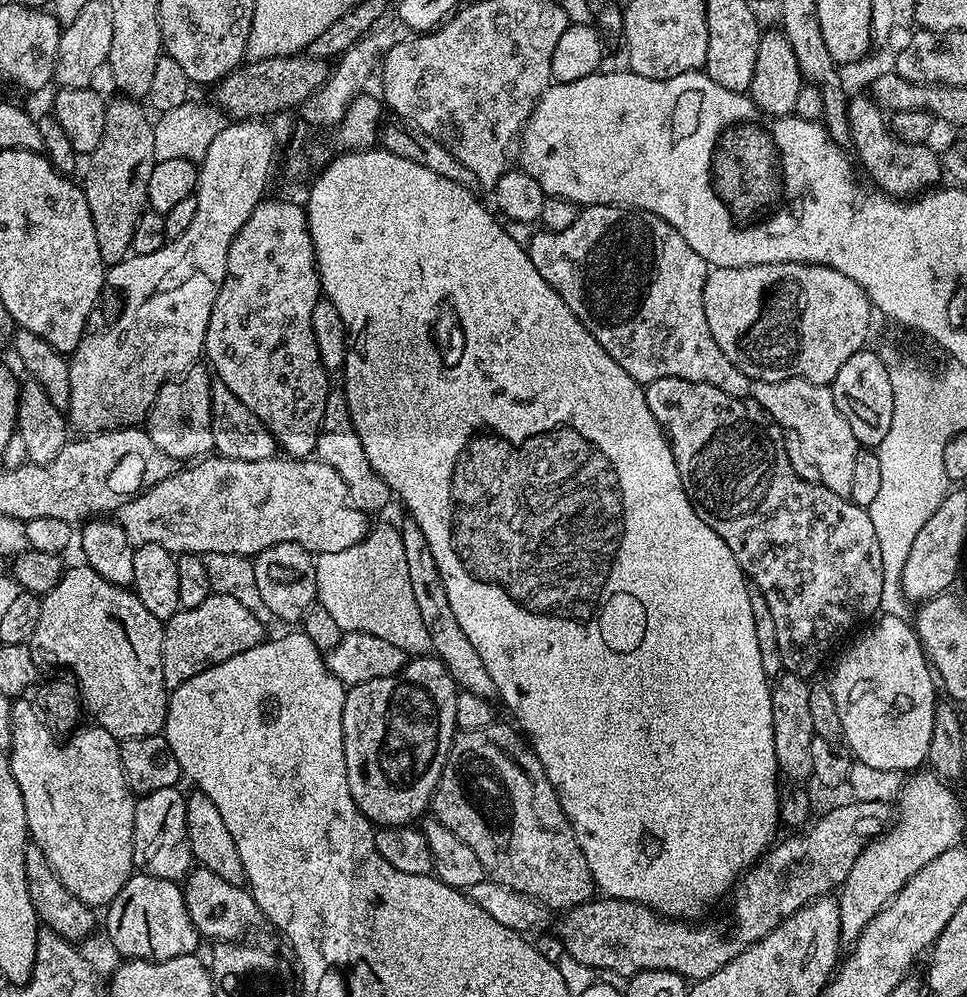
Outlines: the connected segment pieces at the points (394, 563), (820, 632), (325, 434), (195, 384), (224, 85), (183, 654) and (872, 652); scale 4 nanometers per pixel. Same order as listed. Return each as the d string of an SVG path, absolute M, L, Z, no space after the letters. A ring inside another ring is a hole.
M380 524L371 529L363 540L338 554L319 554L316 562L316 599L338 622L344 632L365 632L374 634L374 638L383 638L398 646L406 654L424 654L429 651L426 626L422 626L422 614L418 614L418 605L414 603L414 593L410 591L410 574L406 574L406 554L402 551L402 538L399 527L391 528Z
M658 378L650 382L644 388L646 406L650 406L650 414L660 424L664 431L664 437L668 439L670 450L674 454L674 462L678 466L678 474L682 478L682 486L702 522L730 546L738 566L750 581L751 587L762 590L762 598L766 598L766 606L770 606L770 614L774 617L774 626L771 631L778 634L778 650L782 658L784 672L792 672L795 676L812 678L812 675L820 668L820 663L832 652L832 647L855 626L859 620L867 621L877 615L882 598L882 582L884 571L882 570L882 550L878 546L878 534L874 534L874 522L870 522L868 509L859 508L851 498L834 494L834 490L826 490L826 486L819 482L811 484L798 474L790 466L790 458L786 458L786 446L784 445L784 432L779 424L760 407L759 404L748 398L731 396L714 386L706 386L702 382L690 382L682 378Z
M329 391L326 398L326 414L322 414L320 433L316 435L315 459L332 466L338 478L348 491L348 498L356 508L369 514L380 512L394 497L390 486L382 482L380 475L370 466L370 458L366 458L366 450L362 450L362 442L358 438L358 430L354 430L354 422L350 418L350 406L346 402L343 391Z
M197 362L187 368L183 376L165 382L154 398L152 409L146 417L146 431L150 438L154 438L154 446L158 446L158 450L162 450L174 462L192 462L213 451L214 434L210 414L213 379L213 373L203 363Z
M304 54L275 56L269 60L244 62L219 81L220 101L218 104L236 122L264 118L267 117L267 112L280 112L283 108L294 107L295 109L303 105L304 101L309 100L328 81L329 75L329 61L308 58Z
M226 594L208 596L202 606L195 606L194 609L181 608L164 624L162 674L165 686L169 690L182 686L182 682L194 674L202 674L202 670L264 643L264 628L265 621L254 618L254 614L250 614L242 602Z
M900 614L882 616L845 650L830 687L842 718L843 743L853 757L866 768L908 774L928 759L938 684L915 627Z

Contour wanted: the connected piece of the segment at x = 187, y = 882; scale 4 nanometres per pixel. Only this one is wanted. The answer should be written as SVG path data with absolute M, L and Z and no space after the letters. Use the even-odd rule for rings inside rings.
M193 867L183 881L184 901L190 914L190 922L194 922L196 931L201 937L212 939L212 942L240 942L251 928L262 924L260 907L254 902L252 893L239 884L226 882L226 878L218 878L214 870Z

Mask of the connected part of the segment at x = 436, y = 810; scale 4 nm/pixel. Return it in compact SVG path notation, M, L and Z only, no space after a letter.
M494 722L482 730L460 732L453 739L436 792L432 795L431 815L440 820L446 830L454 830L454 834L478 854L487 879L528 896L549 910L577 908L593 899L597 891L590 866L586 866L572 823L566 818L554 786L550 786L542 770L542 762L522 739L521 733L512 728Z

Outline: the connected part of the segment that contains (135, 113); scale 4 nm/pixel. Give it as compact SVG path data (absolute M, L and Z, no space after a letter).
M116 98L107 101L106 126L102 130L102 143L87 157L88 173L82 179L82 187L86 194L86 202L90 206L90 218L94 218L94 234L98 238L98 254L102 254L102 262L106 266L121 264L127 260L132 251L134 226L138 226L138 218L148 208L148 187L150 186L150 170L154 170L157 158L154 154L153 121L148 120L149 113L139 108L132 98Z

